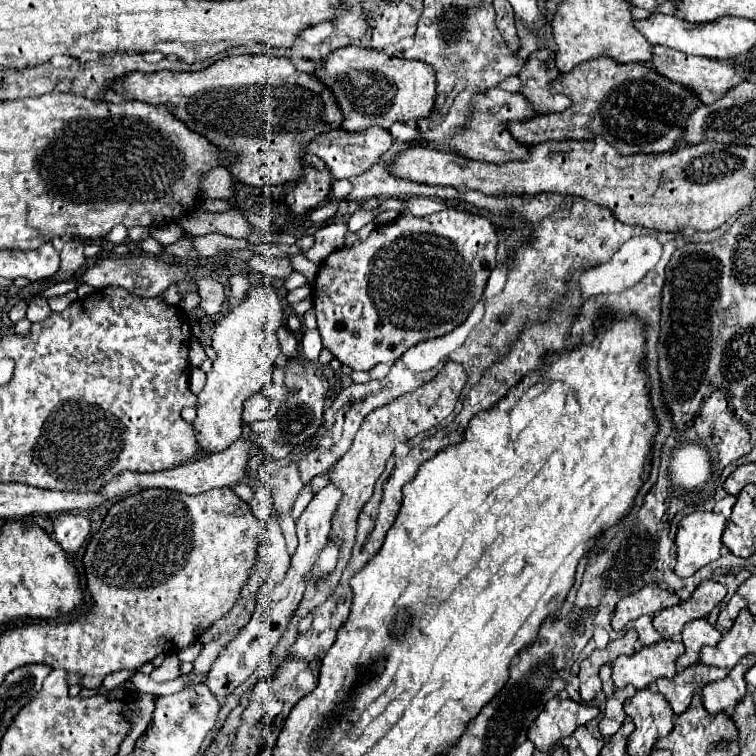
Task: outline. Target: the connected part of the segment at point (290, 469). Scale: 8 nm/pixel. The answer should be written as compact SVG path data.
M287 463L277 471L277 479L273 479L273 503L277 507L275 515L289 513L293 507L293 501L299 493L303 483L297 475L297 463Z

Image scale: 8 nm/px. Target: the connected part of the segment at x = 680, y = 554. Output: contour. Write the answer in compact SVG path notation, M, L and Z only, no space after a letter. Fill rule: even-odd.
M713 511L691 513L681 519L677 531L677 565L679 577L691 577L701 567L713 563L721 555L721 533L727 519Z

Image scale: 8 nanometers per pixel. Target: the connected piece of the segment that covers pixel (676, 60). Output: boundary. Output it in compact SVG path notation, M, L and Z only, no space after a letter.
M655 45L651 53L653 53L653 59L645 63L649 69L655 69L659 75L667 77L669 81L683 85L685 89L693 89L693 93L703 103L717 101L727 89L731 89L731 87L735 87L735 85L739 85L751 77L751 71L745 65L733 65L729 61L713 61L707 57L687 55L687 53L679 53L675 49L667 49L663 45Z

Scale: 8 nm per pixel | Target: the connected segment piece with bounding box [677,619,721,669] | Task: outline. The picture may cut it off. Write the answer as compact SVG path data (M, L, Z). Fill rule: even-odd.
M695 619L695 621L687 623L681 635L683 635L685 653L677 659L677 665L683 669L699 661L701 647L717 645L721 641L721 633L707 619Z

